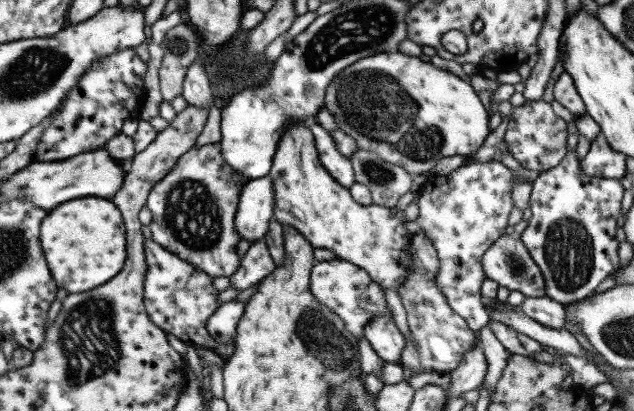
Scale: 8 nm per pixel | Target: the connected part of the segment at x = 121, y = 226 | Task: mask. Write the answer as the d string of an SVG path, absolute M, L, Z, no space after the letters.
M83 197L58 204L42 220L40 234L51 276L68 294L101 286L124 267L126 227L122 212L112 200Z

